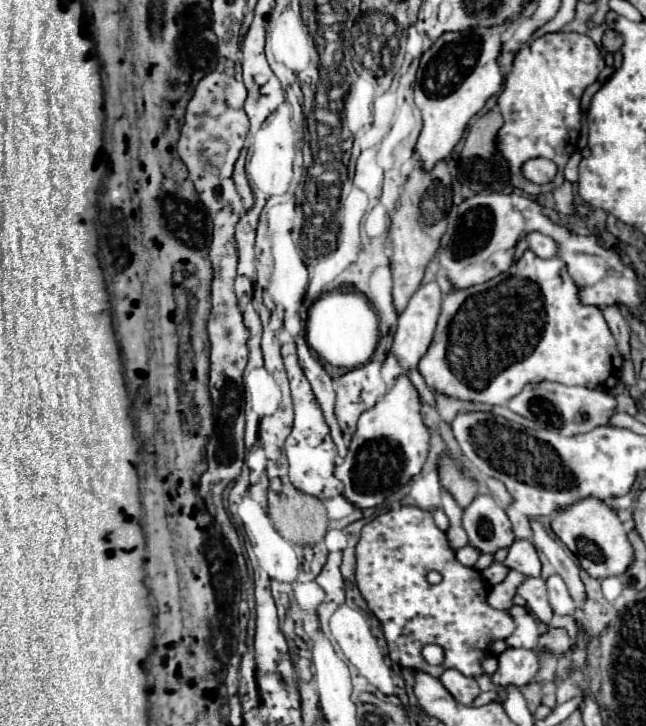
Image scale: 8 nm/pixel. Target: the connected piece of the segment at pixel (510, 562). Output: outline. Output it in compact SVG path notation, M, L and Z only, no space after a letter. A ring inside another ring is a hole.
M527 539L515 541L515 543L509 547L509 555L505 557L503 563L505 563L509 569L515 569L515 571L519 571L519 573L525 575L525 577L539 577L539 575L541 575L539 555L537 555L533 543L527 541Z

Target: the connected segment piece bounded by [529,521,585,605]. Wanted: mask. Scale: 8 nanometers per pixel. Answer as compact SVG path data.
M529 521L529 525L533 529L533 543L551 561L555 571L563 577L565 585L569 587L571 597L575 597L575 601L581 605L583 599L585 599L585 587L583 587L581 579L579 579L579 567L575 565L573 557L555 539L549 537L549 533L543 529L543 525L539 521Z

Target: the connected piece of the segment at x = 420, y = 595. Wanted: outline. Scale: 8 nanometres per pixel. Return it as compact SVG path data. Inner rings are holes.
M413 505L393 507L363 527L361 539L357 543L355 579L357 579L357 587L359 587L361 595L365 597L369 609L375 613L375 617L381 623L391 661L401 665L409 673L423 671L423 673L429 673L431 677L441 677L443 671L457 669L467 677L485 675L481 661L487 657L489 647L499 639L507 639L515 631L515 621L513 621L509 609L493 609L489 605L487 595L489 595L491 587L487 581L483 581L481 573L475 567L461 565L455 559L455 549L449 547L447 533L443 533L433 523L433 515L429 511L413 507ZM429 571L441 573L441 577L443 577L441 583L431 585L427 581ZM429 643L435 643L435 645L443 647L443 651L445 651L445 659L437 667L429 665L421 655L421 649Z

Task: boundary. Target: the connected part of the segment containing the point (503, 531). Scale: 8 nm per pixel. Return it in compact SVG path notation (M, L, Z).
M477 495L471 501L465 509L463 527L469 535L469 543L481 553L495 553L515 541L505 509L501 509L491 495Z

